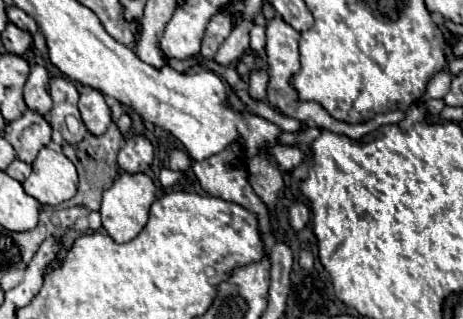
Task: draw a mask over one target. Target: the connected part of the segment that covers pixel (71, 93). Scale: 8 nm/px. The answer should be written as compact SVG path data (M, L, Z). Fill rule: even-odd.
M53 77L49 91L53 97L53 109L49 111L47 117L53 127L53 141L59 145L79 143L87 129L77 111L79 93L75 85L65 77Z

